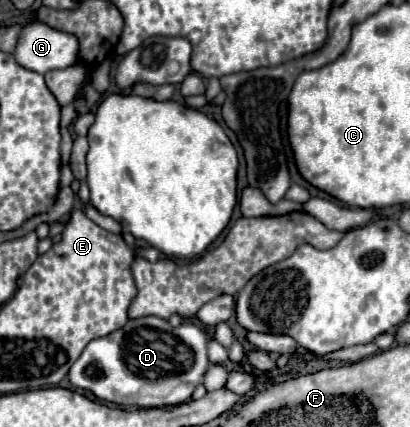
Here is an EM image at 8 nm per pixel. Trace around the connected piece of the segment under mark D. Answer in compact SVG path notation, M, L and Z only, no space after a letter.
M144 316L136 320L128 320L124 328L92 340L82 356L74 362L68 372L70 384L82 390L92 392L96 398L122 404L122 406L140 406L140 408L164 408L164 406L178 406L180 402L190 400L194 388L202 382L210 360L206 354L208 336L194 324L180 324L172 330L172 326L156 316Z

